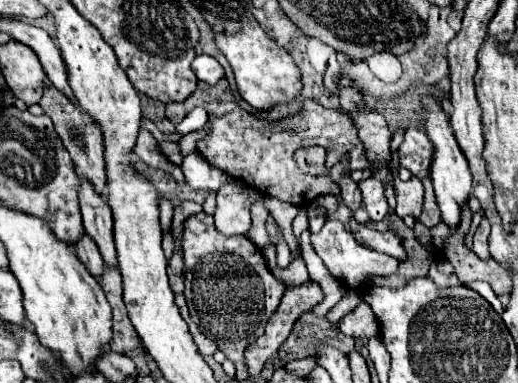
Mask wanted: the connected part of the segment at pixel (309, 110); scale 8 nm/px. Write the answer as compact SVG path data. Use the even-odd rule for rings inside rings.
M224 77L216 85L206 85L200 81L196 91L186 101L168 103L166 105L166 117L172 123L180 123L194 107L206 109L208 123L210 123L210 133L196 143L196 151L212 167L224 171L226 175L230 175L234 179L248 183L250 187L258 189L264 195L276 197L280 201L302 207L302 205L312 203L320 195L326 195L326 193L338 195L338 185L330 179L330 175L310 177L298 169L298 165L292 159L292 155L298 147L310 147L310 145L324 147L328 169L340 157L350 157L352 169L368 167L368 161L364 159L364 145L358 137L358 129L356 129L352 117L342 113L342 111L326 109L326 107L318 105L316 101L306 101L304 109L286 121L268 123L268 121L262 121L256 115L248 113L246 109L242 109L236 103L236 99L230 91L230 85ZM180 109L187 111L184 115L180 115Z

